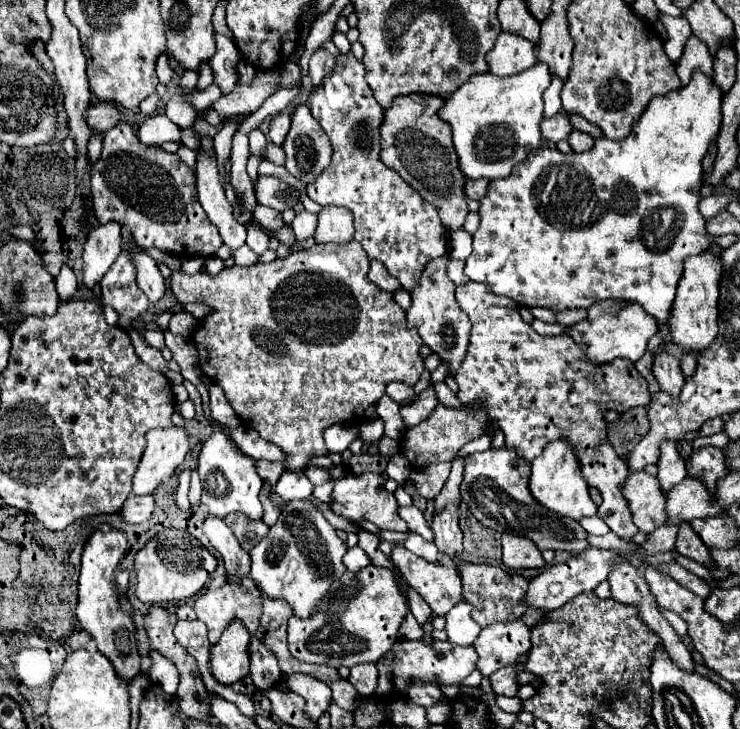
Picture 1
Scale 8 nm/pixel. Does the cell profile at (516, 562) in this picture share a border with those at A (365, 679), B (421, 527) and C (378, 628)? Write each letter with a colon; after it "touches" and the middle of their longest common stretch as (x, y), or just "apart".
A: apart
B: apart
C: apart

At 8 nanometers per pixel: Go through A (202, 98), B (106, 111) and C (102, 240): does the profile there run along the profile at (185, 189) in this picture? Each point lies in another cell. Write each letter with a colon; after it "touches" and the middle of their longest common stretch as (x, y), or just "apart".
A: apart
B: touches (111, 128)
C: touches (109, 222)

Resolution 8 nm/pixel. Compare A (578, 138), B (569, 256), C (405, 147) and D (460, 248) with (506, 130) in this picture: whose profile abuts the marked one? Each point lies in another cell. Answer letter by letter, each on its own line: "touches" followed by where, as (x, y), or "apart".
A: apart
B: touches (517, 164)
C: touches (452, 139)
D: apart

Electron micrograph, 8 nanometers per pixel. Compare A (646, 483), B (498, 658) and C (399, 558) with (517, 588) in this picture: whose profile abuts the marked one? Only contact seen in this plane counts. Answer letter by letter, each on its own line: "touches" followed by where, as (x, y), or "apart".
A: apart
B: touches (502, 622)
C: touches (461, 582)

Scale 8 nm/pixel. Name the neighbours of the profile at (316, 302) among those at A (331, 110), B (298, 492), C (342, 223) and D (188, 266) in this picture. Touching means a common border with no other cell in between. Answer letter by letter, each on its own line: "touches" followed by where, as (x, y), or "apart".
A: touches (362, 249)
B: touches (294, 471)
C: touches (334, 242)
D: touches (189, 274)

